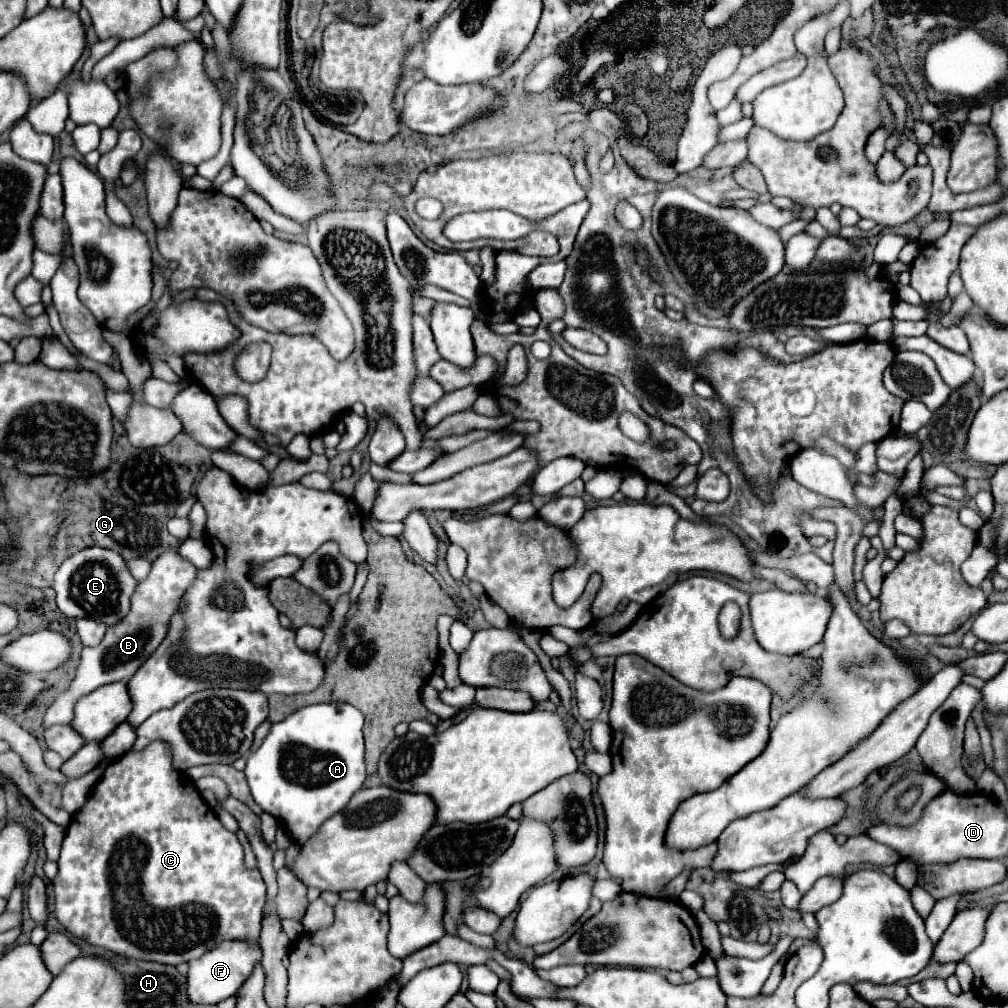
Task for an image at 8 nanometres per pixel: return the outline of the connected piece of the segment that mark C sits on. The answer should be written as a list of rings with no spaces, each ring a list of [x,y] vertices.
[[[154,741],[140,753],[126,753],[118,761],[110,763],[104,771],[102,779],[92,789],[86,805],[72,817],[72,823],[68,827],[66,839],[62,843],[62,853],[58,859],[58,875],[52,881],[54,887],[54,903],[56,903],[56,919],[76,937],[82,937],[94,945],[100,945],[104,949],[110,949],[118,955],[130,957],[130,959],[146,959],[156,961],[164,965],[180,965],[186,961],[192,961],[200,955],[204,955],[206,949],[212,949],[214,945],[228,941],[228,939],[258,939],[260,935],[260,921],[262,921],[262,909],[266,901],[266,885],[262,881],[262,875],[258,869],[248,869],[244,865],[244,853],[242,845],[236,837],[236,833],[228,831],[220,819],[216,819],[216,813],[204,803],[200,791],[194,787],[192,781],[184,779],[174,767],[172,767],[172,755],[168,749],[168,743]]]

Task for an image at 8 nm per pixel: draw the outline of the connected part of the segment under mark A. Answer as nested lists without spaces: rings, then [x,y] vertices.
[[[320,703],[298,709],[284,721],[274,723],[270,733],[258,751],[248,757],[244,775],[252,791],[254,801],[270,815],[274,815],[290,833],[294,843],[304,845],[320,825],[342,811],[350,797],[364,785],[364,737],[362,737],[364,715],[348,703]]]

